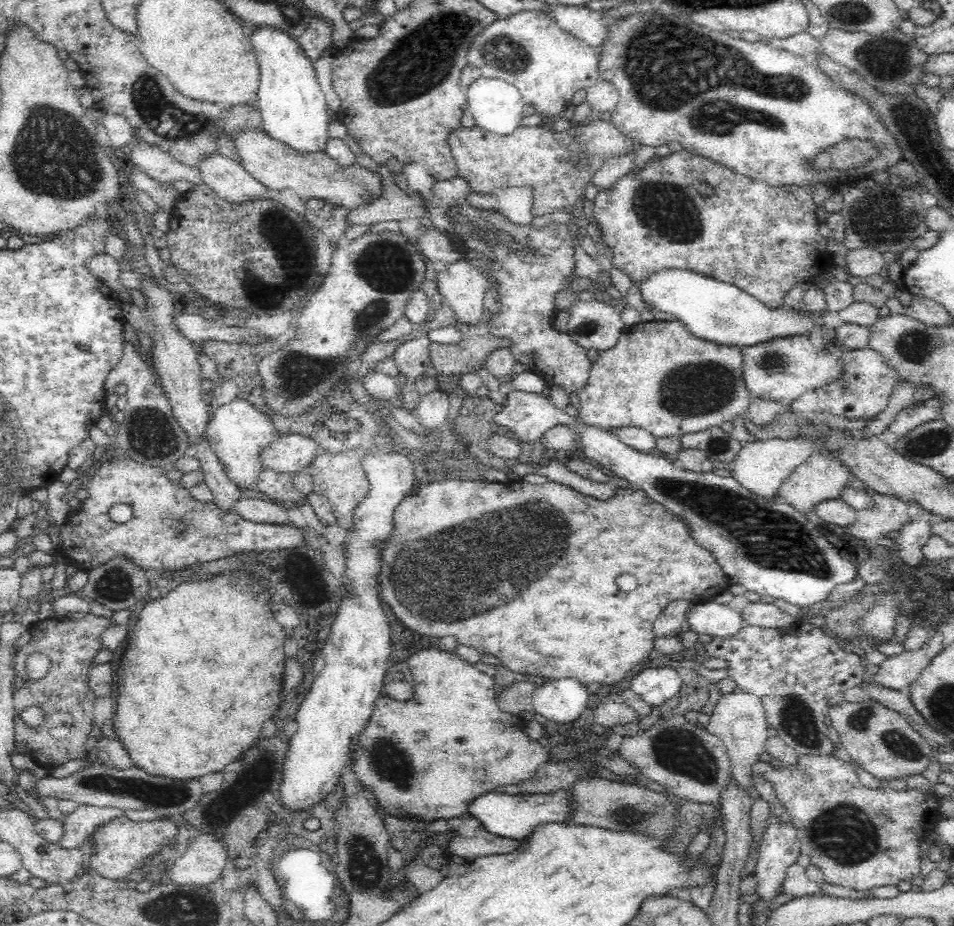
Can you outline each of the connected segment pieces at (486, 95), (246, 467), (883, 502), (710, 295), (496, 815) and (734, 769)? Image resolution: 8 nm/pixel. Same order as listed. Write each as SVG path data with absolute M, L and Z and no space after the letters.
M481 77L468 88L466 94L467 110L472 114L476 127L504 137L511 136L521 126L524 105L522 96L512 84Z
M237 396L222 406L211 408L206 433L210 448L216 453L228 478L236 483L239 490L254 488L257 472L263 468L259 462L260 451L277 435L273 417L260 412L248 399Z
M866 489L872 501L870 508L856 511L856 522L850 532L865 542L875 542L887 532L896 531L908 518L908 503L892 495Z
M664 269L638 285L643 300L655 310L671 314L694 338L720 346L754 346L792 336L809 338L816 328L824 324L822 311L808 313L806 309L797 306L787 308L784 304L770 307L734 284L691 270Z
M565 789L552 794L522 794L519 796L507 793L488 791L471 799L467 806L470 817L479 822L484 831L510 840L520 840L525 837L538 823L562 822L569 818L569 804Z
M740 687L732 690L730 694L722 694L722 698L716 702L716 708L710 714L709 724L704 728L724 743L730 757L731 776L740 783L740 787L749 790L753 786L751 766L758 762L760 755L765 752L770 737L760 698Z

